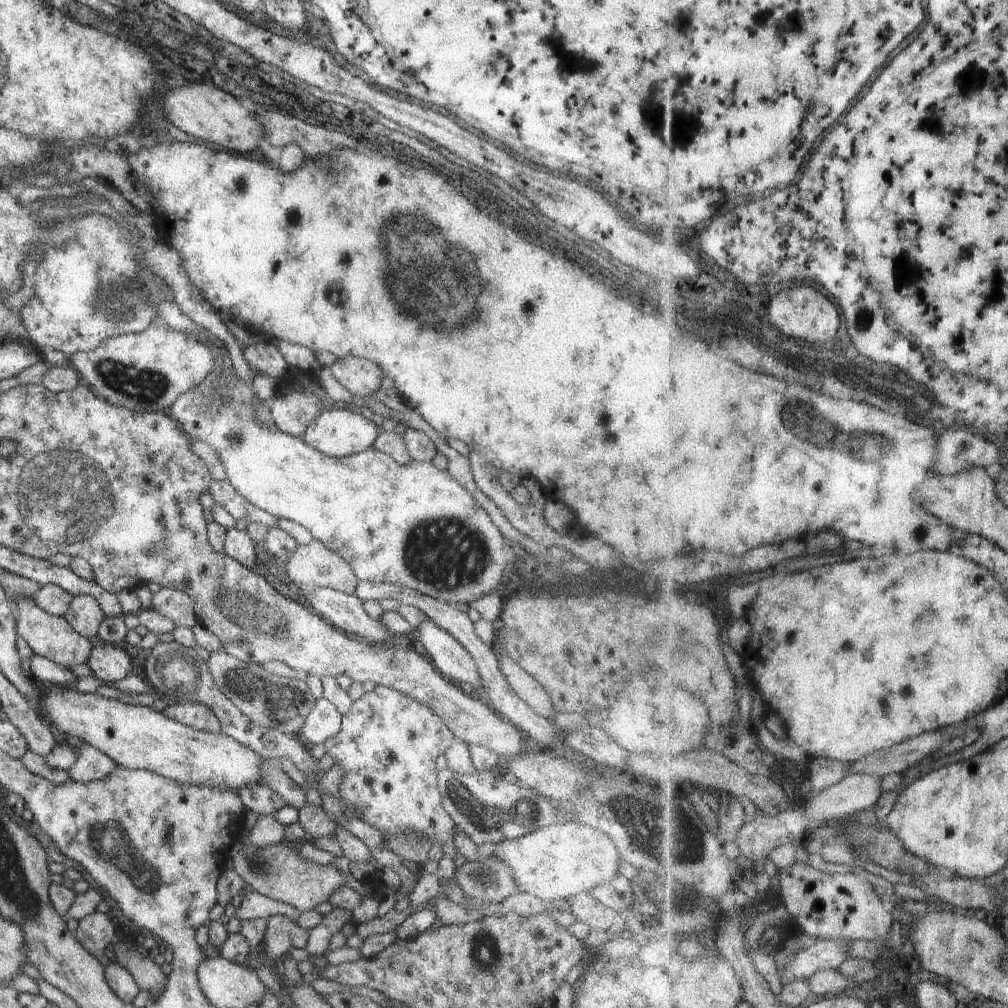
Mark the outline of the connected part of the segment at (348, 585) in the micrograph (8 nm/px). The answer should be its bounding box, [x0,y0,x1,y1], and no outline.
[287,540,358,594]

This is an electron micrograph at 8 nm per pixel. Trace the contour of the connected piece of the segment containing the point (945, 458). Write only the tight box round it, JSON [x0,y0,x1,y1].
[925,430,1002,475]

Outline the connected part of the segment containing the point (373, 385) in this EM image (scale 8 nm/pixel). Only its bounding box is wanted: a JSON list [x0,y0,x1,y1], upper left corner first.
[330,355,386,399]

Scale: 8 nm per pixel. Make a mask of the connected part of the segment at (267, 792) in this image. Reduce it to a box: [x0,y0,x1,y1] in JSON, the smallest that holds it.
[238,783,286,815]

